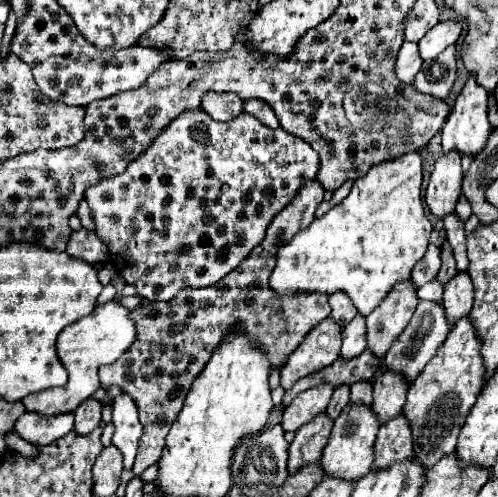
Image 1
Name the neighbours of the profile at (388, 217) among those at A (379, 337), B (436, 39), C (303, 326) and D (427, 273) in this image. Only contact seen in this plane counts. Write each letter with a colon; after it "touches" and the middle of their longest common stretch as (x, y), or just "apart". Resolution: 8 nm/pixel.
A: touches (386, 295)
B: apart
C: touches (274, 267)
D: touches (418, 261)

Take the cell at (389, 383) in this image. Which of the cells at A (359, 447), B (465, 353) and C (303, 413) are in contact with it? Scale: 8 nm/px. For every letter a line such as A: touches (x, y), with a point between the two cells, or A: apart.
A: touches (375, 415)
B: touches (405, 398)
C: apart

